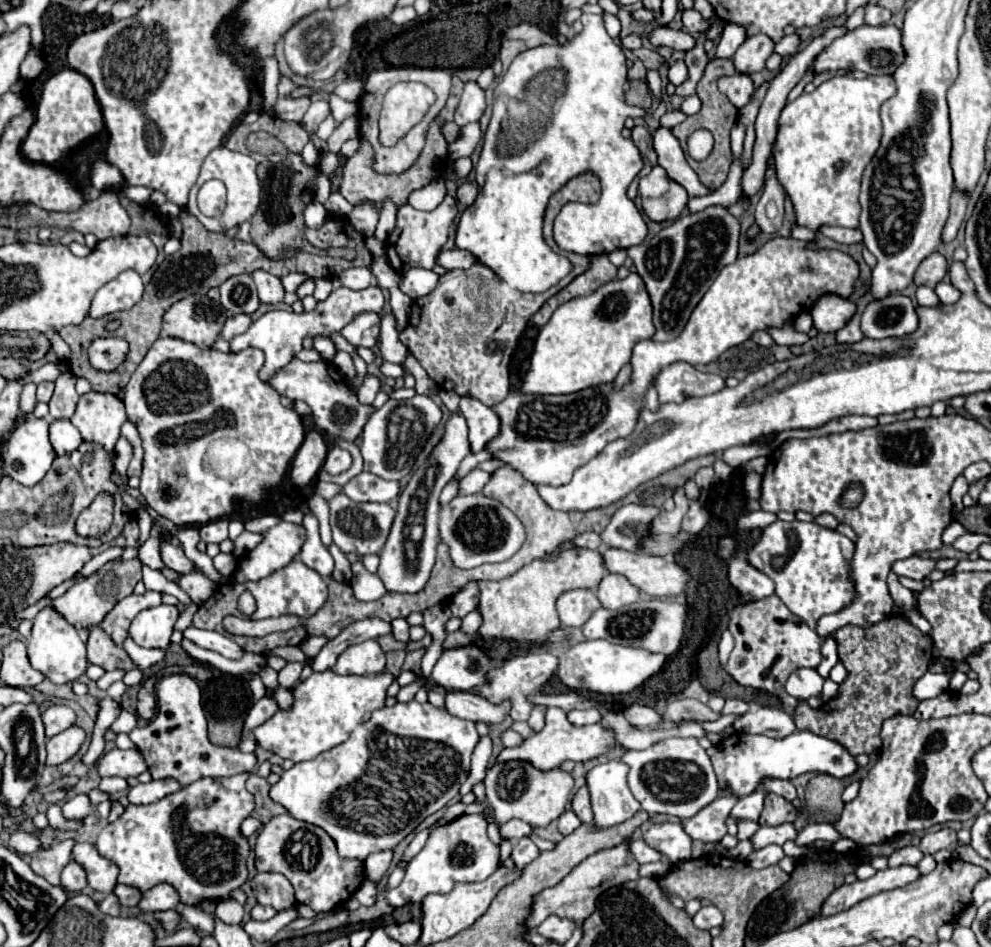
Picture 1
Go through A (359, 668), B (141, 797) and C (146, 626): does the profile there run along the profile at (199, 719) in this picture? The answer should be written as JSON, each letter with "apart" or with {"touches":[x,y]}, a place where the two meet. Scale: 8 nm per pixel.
{"A":"apart","B":{"touches":[170,777]},"C":"apart"}

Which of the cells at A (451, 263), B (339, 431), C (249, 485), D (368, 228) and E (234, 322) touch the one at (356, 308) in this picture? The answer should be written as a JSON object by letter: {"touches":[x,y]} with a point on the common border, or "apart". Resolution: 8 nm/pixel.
{"A":"apart","B":{"touches":[280,369]},"C":{"touches":[262,364]},"D":"apart","E":{"touches":[242,333]}}

